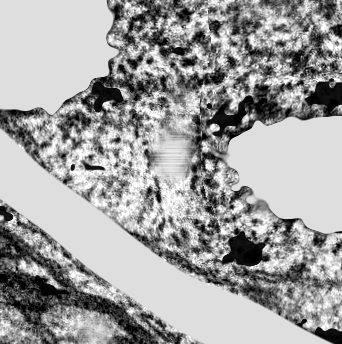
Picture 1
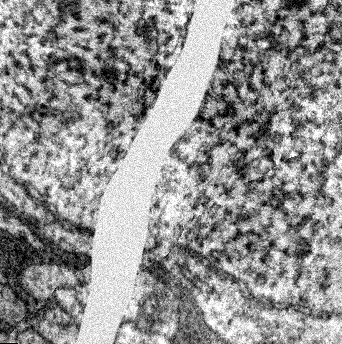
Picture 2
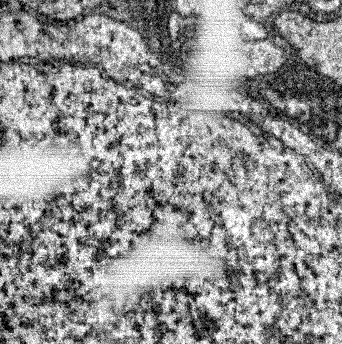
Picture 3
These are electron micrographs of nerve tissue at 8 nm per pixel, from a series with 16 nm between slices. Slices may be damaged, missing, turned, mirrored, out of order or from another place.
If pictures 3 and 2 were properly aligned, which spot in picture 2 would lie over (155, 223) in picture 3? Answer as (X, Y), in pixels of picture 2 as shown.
(209, 148)

